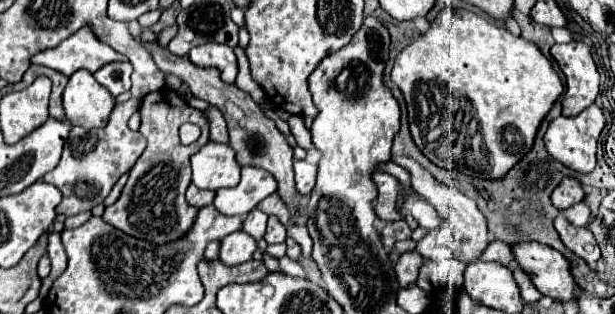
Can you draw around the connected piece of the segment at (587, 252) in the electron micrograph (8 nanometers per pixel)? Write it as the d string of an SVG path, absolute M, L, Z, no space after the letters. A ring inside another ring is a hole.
M565 216L555 218L555 230L561 236L561 242L579 258L583 258L591 268L595 268L595 262L599 260L599 246L593 238L593 234L587 228L577 228L565 220Z

